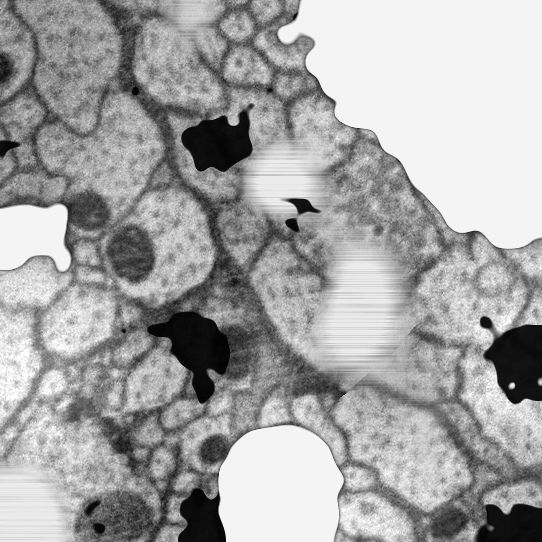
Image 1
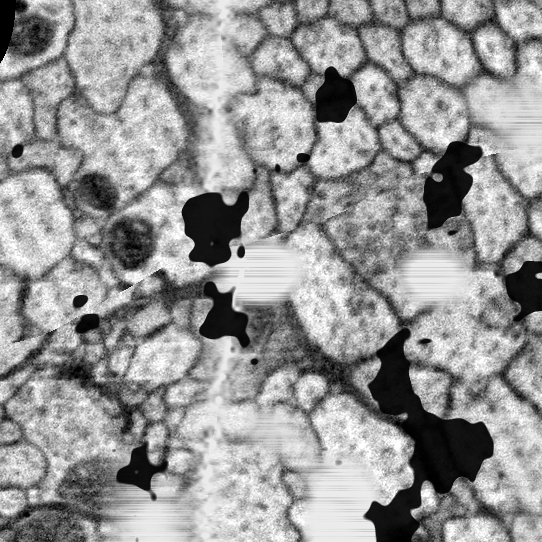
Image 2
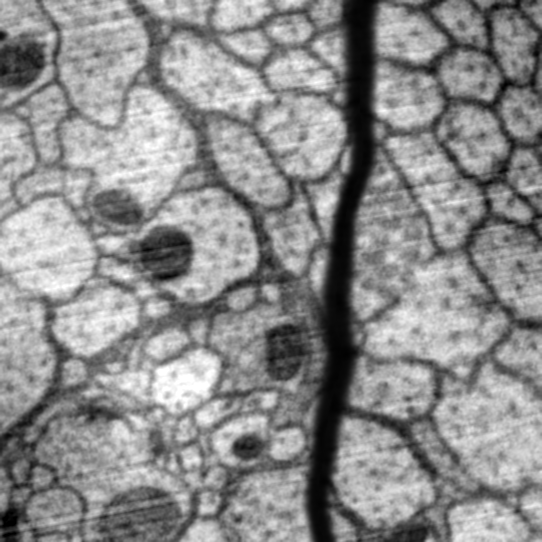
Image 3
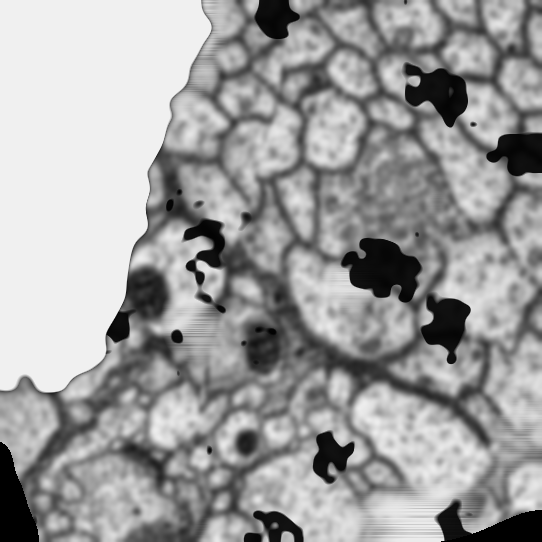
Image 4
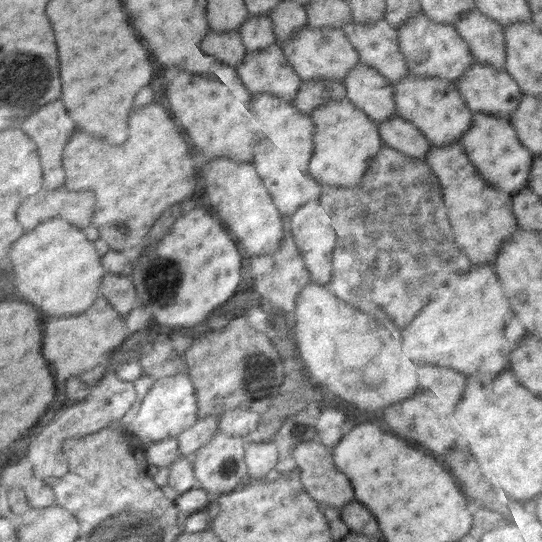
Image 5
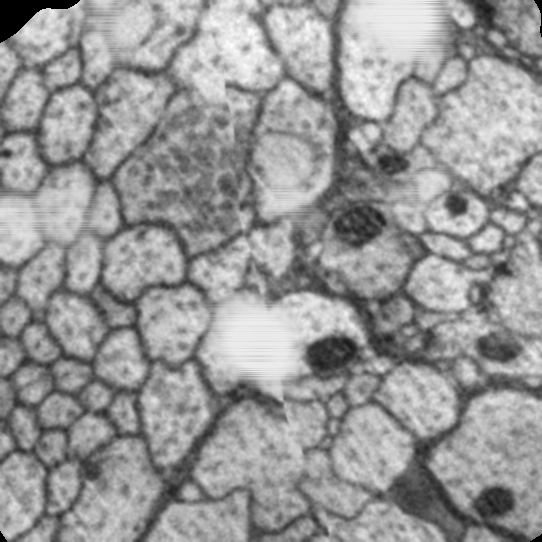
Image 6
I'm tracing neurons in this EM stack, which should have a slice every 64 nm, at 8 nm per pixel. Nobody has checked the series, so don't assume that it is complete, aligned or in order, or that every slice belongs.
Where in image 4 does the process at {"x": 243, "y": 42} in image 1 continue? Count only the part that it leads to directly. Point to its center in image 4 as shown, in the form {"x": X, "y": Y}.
{"x": 232, "y": 57}

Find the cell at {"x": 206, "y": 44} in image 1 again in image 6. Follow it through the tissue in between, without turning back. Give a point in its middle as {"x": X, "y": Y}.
{"x": 122, "y": 410}

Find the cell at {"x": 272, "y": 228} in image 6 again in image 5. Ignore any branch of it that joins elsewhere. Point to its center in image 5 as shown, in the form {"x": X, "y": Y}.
{"x": 280, "y": 278}

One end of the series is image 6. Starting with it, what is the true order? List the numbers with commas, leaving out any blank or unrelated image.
6, 5, 4, 3, 2, 1

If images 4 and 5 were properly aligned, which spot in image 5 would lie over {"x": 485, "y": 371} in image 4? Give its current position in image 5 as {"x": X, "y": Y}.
{"x": 457, "y": 398}

